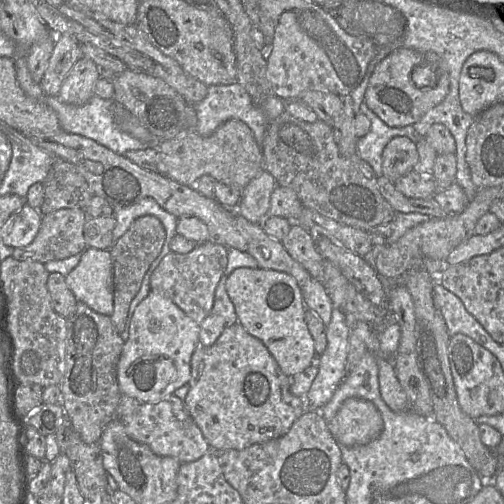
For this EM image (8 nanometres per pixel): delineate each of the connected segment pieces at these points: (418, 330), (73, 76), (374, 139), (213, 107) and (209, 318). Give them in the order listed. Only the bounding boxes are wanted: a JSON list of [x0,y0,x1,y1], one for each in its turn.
[[404,267,502,482],[57,57,101,104],[357,102,422,177],[193,83,286,146],[199,276,237,346]]

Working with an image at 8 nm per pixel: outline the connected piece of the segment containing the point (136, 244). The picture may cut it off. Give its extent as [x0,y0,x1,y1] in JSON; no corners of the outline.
[108,215,165,333]

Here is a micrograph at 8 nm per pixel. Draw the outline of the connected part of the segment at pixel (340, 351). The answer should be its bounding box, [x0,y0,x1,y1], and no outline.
[304,308,350,410]

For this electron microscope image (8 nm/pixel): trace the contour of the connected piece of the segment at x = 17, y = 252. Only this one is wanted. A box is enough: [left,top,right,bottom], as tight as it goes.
[12,208,88,264]

